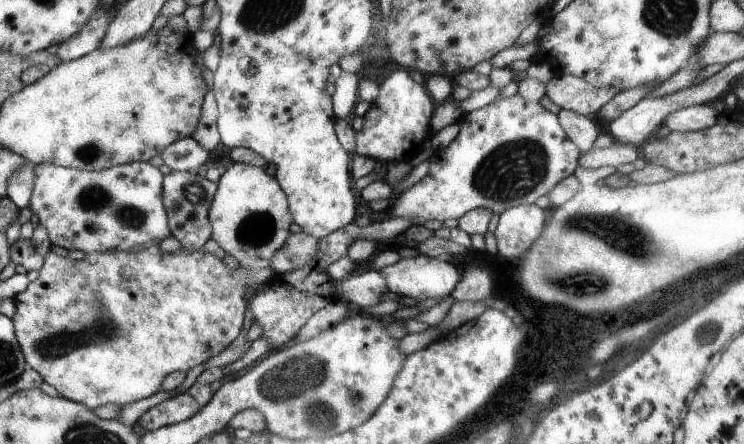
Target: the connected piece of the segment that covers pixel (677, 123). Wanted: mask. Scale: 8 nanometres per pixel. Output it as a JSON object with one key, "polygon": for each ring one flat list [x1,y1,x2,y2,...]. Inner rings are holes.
{"polygon":[[695,104,669,112,661,120,661,125,666,126,669,131,704,130,720,120,722,114,718,113,715,108,711,108,711,104]]}

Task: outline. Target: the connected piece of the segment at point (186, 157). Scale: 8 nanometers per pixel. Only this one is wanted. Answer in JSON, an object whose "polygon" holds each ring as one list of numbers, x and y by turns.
{"polygon":[[186,137,161,150,159,156,171,171,190,171,208,162,209,151,203,150,192,137]]}

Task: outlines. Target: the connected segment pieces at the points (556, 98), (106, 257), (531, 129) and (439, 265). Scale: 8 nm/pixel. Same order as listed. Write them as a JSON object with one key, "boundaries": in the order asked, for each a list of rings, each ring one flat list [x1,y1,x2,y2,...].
{"boundaries":[[[554,74,547,82,544,94,560,109,591,116,619,92,619,88,595,87,569,74]],[[155,245,147,250,141,250,141,254,97,251,86,255,83,260,70,260,68,257,65,258,65,256,59,256,59,254,49,251,38,278,30,282,29,287,15,298,18,310,12,320,16,327,17,341,24,351,28,367,36,369,43,376,44,383,53,386,63,397,85,404,91,410,107,406,107,404,121,407,161,391,161,385,170,373,177,371,187,373,189,369,205,363,226,348,241,331,246,308,246,299,243,297,245,290,253,284,267,282,273,276,275,273,271,267,250,269,238,265,235,269,229,269,221,259,213,257,213,254,202,252,201,249,188,252,185,248,180,247,177,252,168,254,161,252]],[[517,92,463,115,457,136,445,150,436,151,429,158,425,177,395,195,390,207,374,222,388,218,388,214,407,219,411,225,419,225,429,219,443,222,447,218,458,219,475,208,487,208,492,213,501,214,513,206,532,204,540,196,546,195,559,180,574,172,579,156,577,146,567,138,557,116,545,110,539,102,529,102]],[[427,255,400,258,395,263,379,269,378,273,384,278,387,292,395,292,401,297,407,296,407,298,415,298,415,300,443,298,445,295,449,295,459,282,459,272,453,263]]]}

